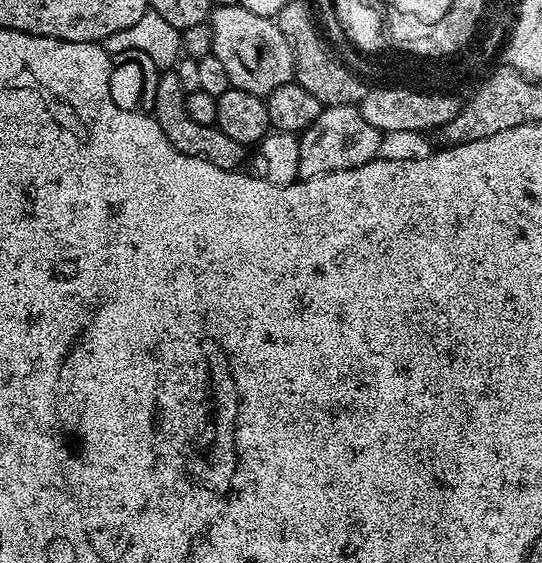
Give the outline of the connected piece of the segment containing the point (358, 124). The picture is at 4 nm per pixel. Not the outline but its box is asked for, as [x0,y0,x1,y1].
[298,106,382,180]

